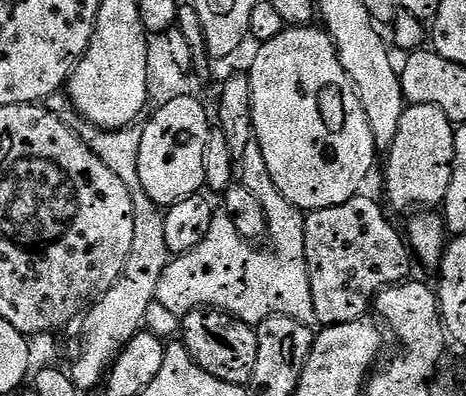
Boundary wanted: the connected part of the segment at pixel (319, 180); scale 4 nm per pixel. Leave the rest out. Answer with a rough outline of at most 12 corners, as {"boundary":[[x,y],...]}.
{"boundary":[[326,29],[258,47],[252,128],[298,210],[356,197],[365,108]]}

